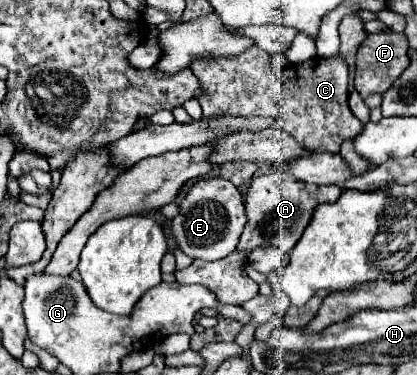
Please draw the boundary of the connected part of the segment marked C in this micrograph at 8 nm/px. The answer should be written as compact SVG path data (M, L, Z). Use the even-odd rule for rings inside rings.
M250 47L236 57L224 57L218 61L198 61L192 65L192 73L200 83L200 95L196 97L202 105L202 121L232 115L232 117L270 117L276 121L278 129L290 133L304 149L314 151L328 151L338 153L340 143L346 139L356 137L362 131L362 123L352 115L348 107L348 63L340 55L332 57L314 57L304 63L296 63L296 69L290 65L274 71L270 67L272 55L260 51L258 47Z

